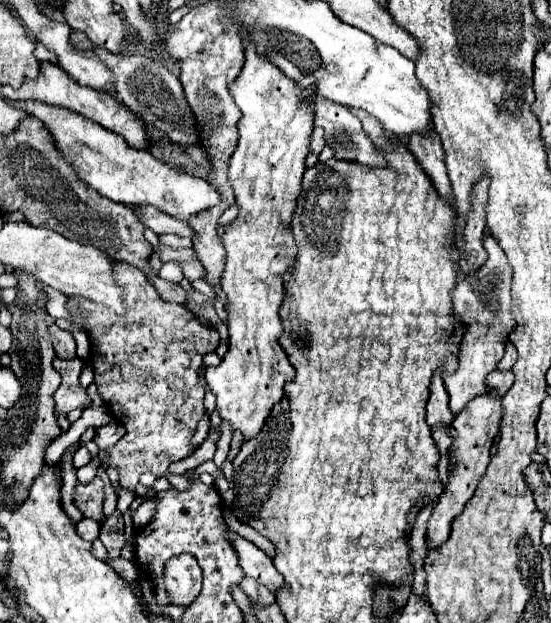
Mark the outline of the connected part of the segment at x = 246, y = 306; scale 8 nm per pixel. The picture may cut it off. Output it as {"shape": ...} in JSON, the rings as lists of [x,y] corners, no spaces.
{"shape":[[[247,42],[245,64],[243,64],[239,78],[231,84],[231,94],[243,116],[237,124],[239,144],[231,156],[229,170],[227,170],[231,188],[235,192],[235,204],[239,206],[239,214],[237,214],[237,220],[233,220],[225,228],[225,234],[221,236],[225,252],[227,252],[221,286],[229,302],[229,308],[227,308],[229,312],[229,350],[223,356],[223,362],[219,366],[207,368],[205,380],[211,392],[217,396],[219,416],[231,426],[233,432],[239,430],[243,434],[243,440],[247,442],[261,432],[271,408],[279,404],[283,398],[283,386],[295,378],[295,370],[291,362],[287,360],[287,354],[277,342],[281,334],[279,306],[285,296],[283,280],[279,278],[279,274],[287,272],[287,268],[295,264],[295,256],[297,256],[295,240],[291,238],[287,220],[291,218],[295,200],[299,196],[301,178],[305,172],[305,156],[309,154],[309,136],[313,132],[313,110],[311,106],[305,106],[303,100],[315,94],[311,90],[297,88],[295,82],[283,76],[277,66],[273,66],[267,58],[259,56],[255,52],[255,44],[251,42]]]}

